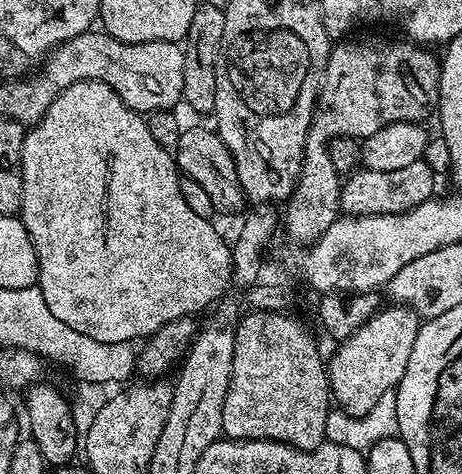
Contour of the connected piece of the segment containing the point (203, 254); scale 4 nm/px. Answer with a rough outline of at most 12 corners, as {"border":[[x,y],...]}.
{"border":[[101,82],[22,144],[38,287],[103,346],[229,292],[232,247]]}

